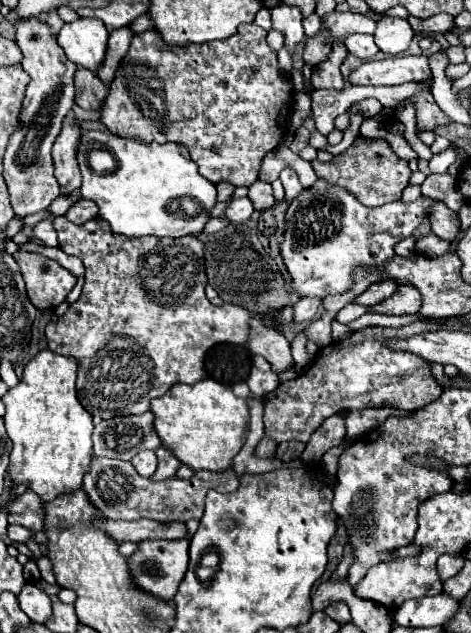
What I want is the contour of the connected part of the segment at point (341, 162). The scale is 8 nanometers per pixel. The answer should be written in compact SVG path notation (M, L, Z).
M358 135L354 143L344 153L336 155L332 161L322 163L314 159L312 167L318 179L324 179L330 185L346 187L346 191L350 191L366 207L380 207L398 201L410 179L408 161L400 159L386 139L368 139L362 135Z

